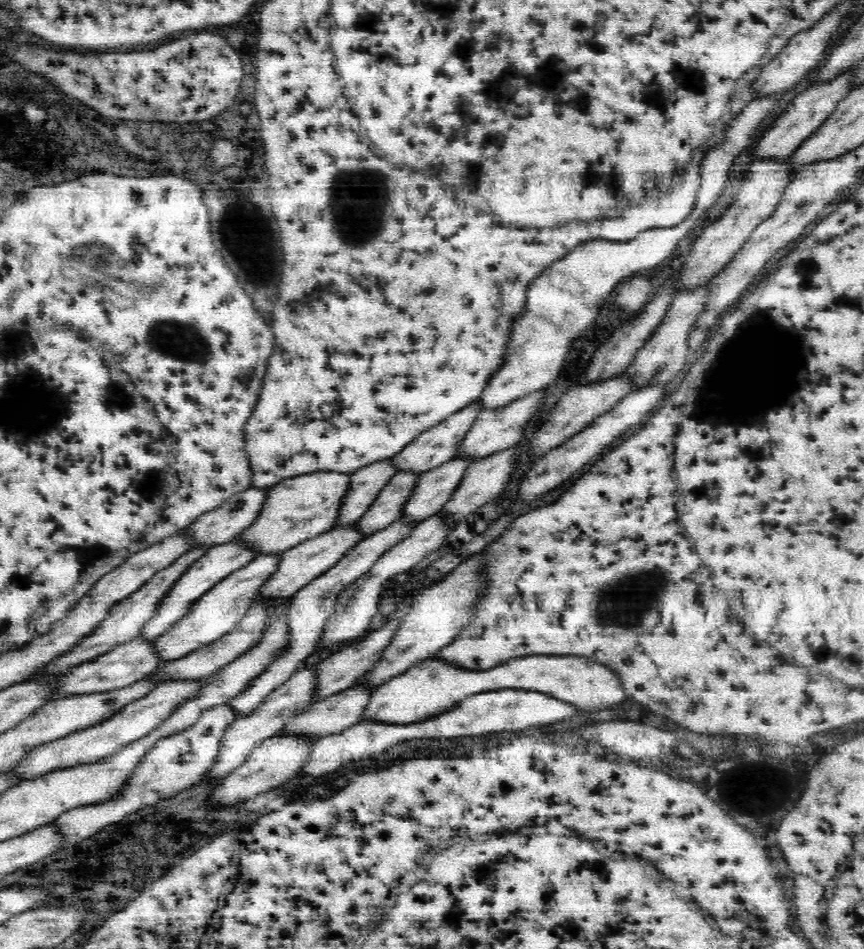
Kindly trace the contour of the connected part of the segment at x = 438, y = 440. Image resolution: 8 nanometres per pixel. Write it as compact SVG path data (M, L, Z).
M480 400L473 401L467 408L462 408L462 411L454 412L452 416L442 420L440 424L436 424L432 428L428 428L418 435L411 443L408 443L397 455L393 456L391 464L397 468L397 472L406 472L409 470L414 474L428 472L432 468L448 462L454 458L459 447L459 442L464 438L464 435L470 430L477 416L482 411L482 403Z

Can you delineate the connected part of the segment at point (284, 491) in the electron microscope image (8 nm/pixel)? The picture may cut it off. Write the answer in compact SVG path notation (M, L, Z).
M318 471L309 475L296 476L280 480L278 484L267 488L267 497L258 513L257 519L238 538L260 554L280 554L294 548L297 544L310 540L319 534L328 532L337 524L339 510L351 484L350 473Z

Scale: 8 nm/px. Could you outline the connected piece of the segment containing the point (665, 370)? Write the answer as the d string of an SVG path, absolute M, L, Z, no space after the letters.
M704 282L692 290L682 290L672 298L670 306L659 323L658 328L651 334L651 337L638 350L634 360L628 365L625 374L631 380L632 390L638 390L642 386L656 386L662 382L670 382L674 376L680 374L680 370L686 364L686 358L690 354L688 346L688 335L693 331L701 310L709 297L709 282Z

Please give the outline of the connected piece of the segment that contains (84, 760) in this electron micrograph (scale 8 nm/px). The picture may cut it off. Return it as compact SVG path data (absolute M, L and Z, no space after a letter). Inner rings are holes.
M200 678L200 680L174 680L168 684L160 684L150 694L131 702L114 713L108 720L94 726L73 732L63 736L58 740L53 740L40 746L37 746L29 755L23 757L17 767L13 768L17 780L34 780L38 776L44 776L52 770L58 768L72 768L80 764L94 764L106 756L122 750L126 744L136 742L138 738L144 738L155 728L160 726L163 720L186 699L197 697L203 684L209 678Z

